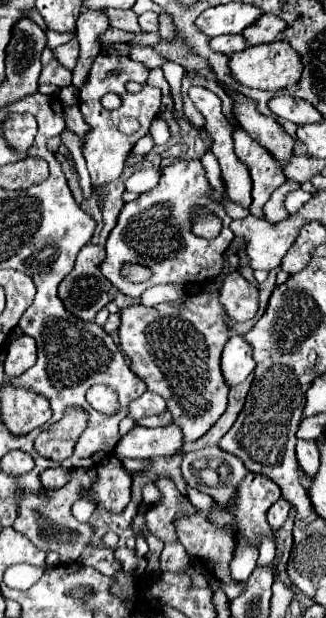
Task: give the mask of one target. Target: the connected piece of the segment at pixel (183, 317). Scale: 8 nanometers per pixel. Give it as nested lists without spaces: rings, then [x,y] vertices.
[[[229,251],[221,273],[207,281],[201,293],[183,295],[173,303],[155,307],[131,305],[119,313],[121,349],[131,359],[131,371],[147,383],[149,391],[165,397],[175,425],[183,431],[183,441],[195,441],[205,435],[227,409],[229,387],[221,381],[219,359],[223,345],[229,341],[229,325],[227,313],[219,301],[219,289],[221,281],[225,281],[237,265],[239,257]]]

